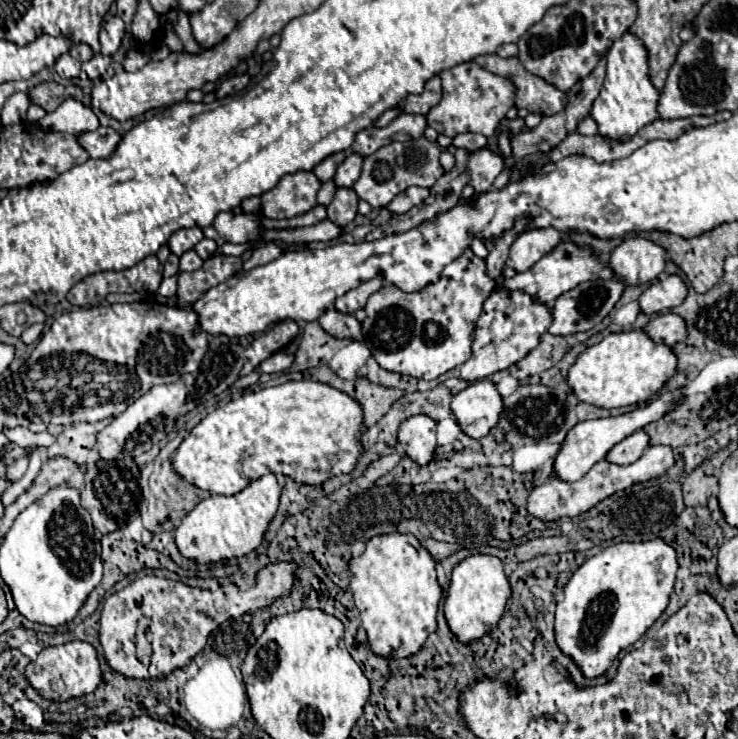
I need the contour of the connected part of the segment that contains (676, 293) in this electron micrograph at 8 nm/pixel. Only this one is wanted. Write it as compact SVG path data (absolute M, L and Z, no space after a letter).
M667 275L665 279L653 281L639 297L639 309L645 315L657 315L665 313L667 309L673 309L681 305L687 297L687 287L677 275Z

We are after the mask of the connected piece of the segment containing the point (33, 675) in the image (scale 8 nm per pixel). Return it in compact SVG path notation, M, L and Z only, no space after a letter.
M69 641L57 647L45 647L33 661L33 667L31 663L25 667L25 679L43 699L51 699L55 703L63 703L67 699L89 695L101 683L97 653L93 645L85 641Z

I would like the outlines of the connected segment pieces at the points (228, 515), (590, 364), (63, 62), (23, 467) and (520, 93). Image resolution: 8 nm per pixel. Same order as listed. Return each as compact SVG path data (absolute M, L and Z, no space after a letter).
M267 473L237 495L211 495L203 499L175 529L175 545L179 553L195 563L217 563L249 555L263 543L263 535L277 513L279 495L281 487L275 475Z
M645 331L611 333L577 357L575 365L569 369L567 383L581 401L611 409L651 399L675 375L675 369L677 357L673 349L653 343Z
M69 53L63 54L57 65L55 65L57 73L64 78L72 79L79 75L81 71L81 63L74 59Z
M19 457L13 463L9 463L9 467L7 467L7 479L9 481L19 481L23 477L23 473L27 471L27 463L29 463L27 457Z
M481 55L475 59L483 69L489 69L491 73L505 75L513 81L517 87L517 107L525 107L529 113L537 115L555 115L563 111L569 103L567 93L561 89L555 89L551 83L545 83L541 77L531 75L525 71L521 61L517 57L503 59L499 55Z

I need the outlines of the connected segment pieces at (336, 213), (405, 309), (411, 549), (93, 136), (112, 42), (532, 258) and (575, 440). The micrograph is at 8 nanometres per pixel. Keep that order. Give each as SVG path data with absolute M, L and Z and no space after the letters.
M345 187L337 189L333 203L327 207L329 219L339 227L349 225L357 215L357 203L359 203L359 197L353 189L345 189Z
M471 249L449 263L437 283L431 283L417 293L403 293L395 285L385 285L373 293L365 305L365 345L387 371L419 379L437 379L469 359L475 323L485 299L493 293L493 287L495 281L487 277L485 261L475 257Z
M401 533L377 535L369 539L361 557L351 559L349 575L351 575L351 591L355 597L355 605L361 615L361 625L369 637L367 641L369 649L375 655L387 657L387 659L415 655L423 647L429 633L437 629L435 615L437 615L439 599L443 595L443 589L439 587L437 575L435 575L435 561L429 555L429 551L421 547L421 543L413 535L401 535Z
M99 127L97 131L79 135L81 147L85 147L93 159L109 159L109 155L113 155L113 151L117 149L119 141L121 135L111 127Z
M109 17L99 33L99 41L101 41L101 53L103 55L113 55L117 53L117 49L121 47L121 39L125 37L125 25L121 21L121 17Z
M553 227L527 231L511 243L507 267L515 269L517 273L527 271L529 267L533 267L533 263L537 263L537 259L553 251L553 247L557 247L559 241L561 241L561 235Z
M663 393L659 395L655 401L651 401L645 407L637 407L631 413L619 415L619 417L607 417L607 419L591 419L591 421L581 421L577 423L563 439L561 449L555 457L553 463L553 477L559 477L561 481L577 481L581 479L597 461L605 459L607 451L617 445L619 441L623 441L625 437L629 437L631 433L635 433L637 429L643 429L647 423L653 423L657 419L661 419L667 411L673 409L677 401L677 393Z

